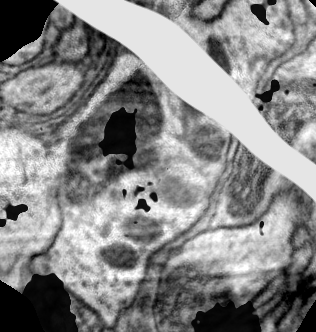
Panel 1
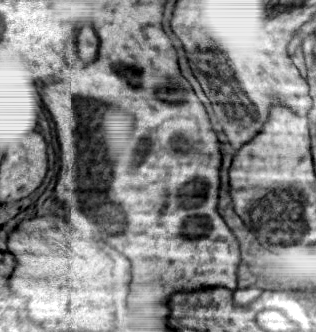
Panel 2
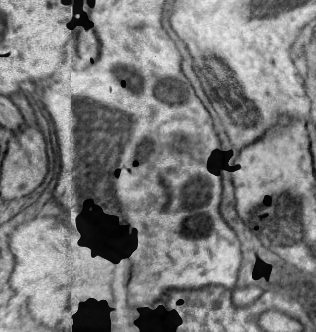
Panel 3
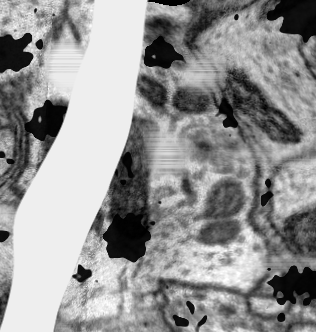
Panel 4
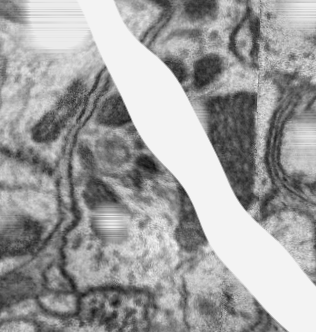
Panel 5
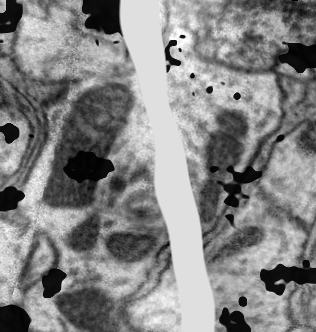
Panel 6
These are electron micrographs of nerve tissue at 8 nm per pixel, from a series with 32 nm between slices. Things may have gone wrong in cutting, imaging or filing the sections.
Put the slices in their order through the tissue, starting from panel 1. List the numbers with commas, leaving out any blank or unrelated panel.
1, 2, 3, 4, 5, 6

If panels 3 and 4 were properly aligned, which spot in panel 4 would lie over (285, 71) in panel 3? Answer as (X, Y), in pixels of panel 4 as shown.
(303, 76)

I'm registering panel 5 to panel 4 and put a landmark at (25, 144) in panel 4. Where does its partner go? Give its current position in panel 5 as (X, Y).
(270, 136)

